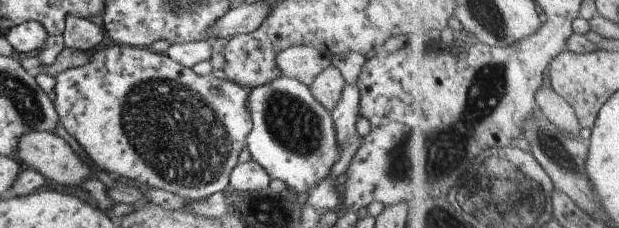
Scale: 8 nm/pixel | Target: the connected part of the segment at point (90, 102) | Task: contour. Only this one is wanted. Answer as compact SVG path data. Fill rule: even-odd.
M114 44L105 49L97 49L91 55L91 59L85 65L66 69L55 77L52 104L56 111L58 122L85 151L92 165L101 171L107 171L112 177L125 177L139 185L147 185L149 188L159 188L171 193L176 193L186 200L201 200L225 189L228 184L228 175L237 165L237 155L245 147L245 138L252 126L252 121L246 108L248 90L231 80L214 78L212 75L198 76L190 68L186 68L171 58L166 53L154 53L148 48L136 48L133 46L122 47Z

